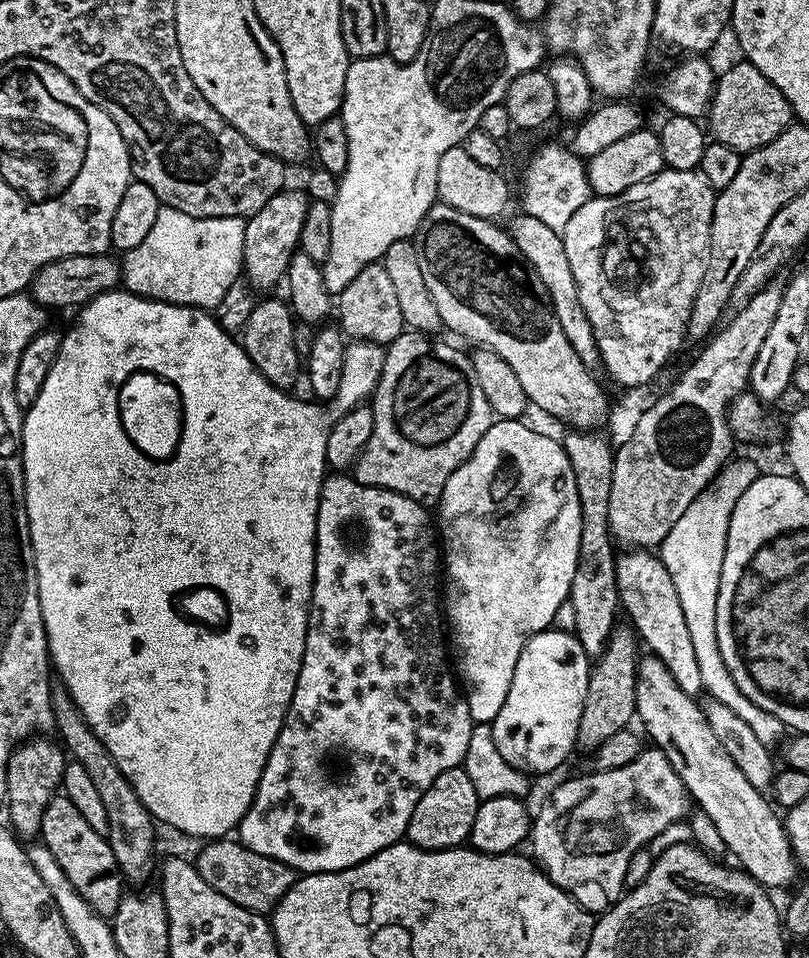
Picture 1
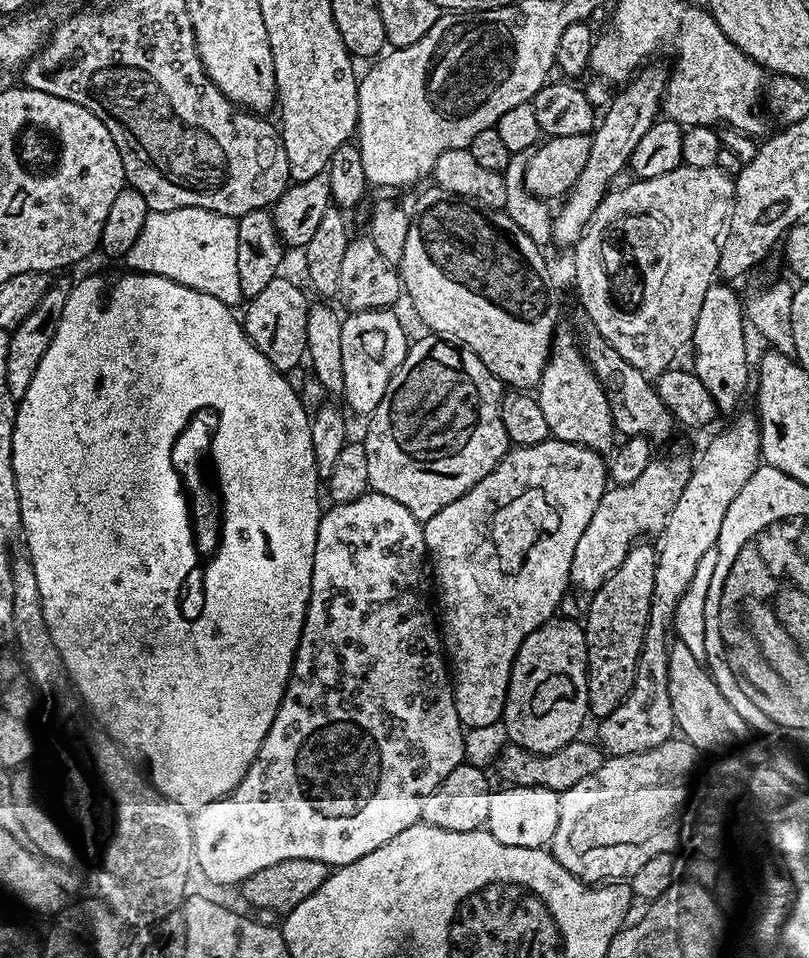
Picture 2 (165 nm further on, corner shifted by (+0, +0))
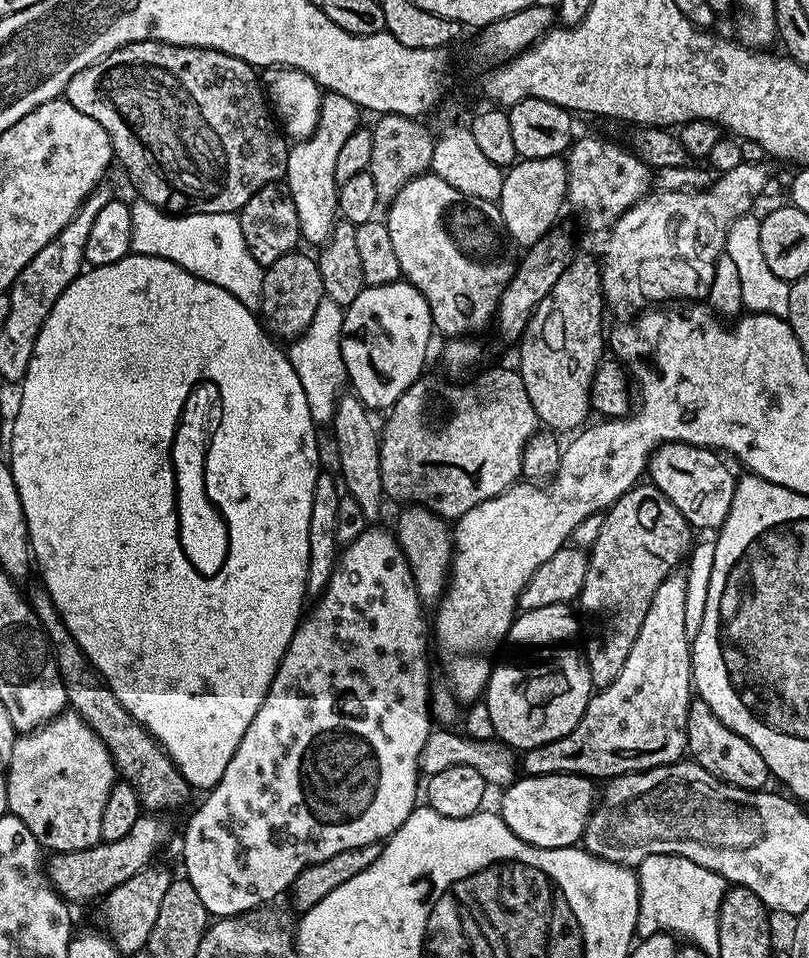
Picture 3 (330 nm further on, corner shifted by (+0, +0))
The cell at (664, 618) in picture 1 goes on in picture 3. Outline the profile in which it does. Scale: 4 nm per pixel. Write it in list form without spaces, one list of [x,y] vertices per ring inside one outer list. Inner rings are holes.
[[[699,698],[693,699],[688,706],[687,755],[695,763],[710,770],[714,778],[730,782],[730,786],[738,786],[751,792],[759,792],[769,787],[770,773],[762,754],[758,754],[758,750],[754,750],[754,746],[750,746],[750,742],[742,738],[742,734],[734,734],[729,730],[722,718],[718,718],[718,714],[714,714],[714,710],[710,710],[710,706],[706,706],[706,702]]]

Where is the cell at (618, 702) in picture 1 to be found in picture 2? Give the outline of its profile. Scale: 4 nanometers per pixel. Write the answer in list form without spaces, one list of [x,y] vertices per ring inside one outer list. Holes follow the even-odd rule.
[[[637,542],[626,554],[622,566],[606,578],[597,592],[591,593],[588,604],[588,617],[582,620],[584,641],[588,651],[588,710],[596,718],[609,716],[630,694],[640,661],[640,651],[644,645],[644,635],[648,629],[648,615],[654,594],[654,574],[656,573],[657,549],[648,542]]]

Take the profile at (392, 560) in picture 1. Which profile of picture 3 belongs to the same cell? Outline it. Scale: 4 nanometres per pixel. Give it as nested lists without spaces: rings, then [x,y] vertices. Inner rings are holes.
[[[380,526],[365,527],[364,532],[354,538],[354,542],[343,545],[338,556],[338,566],[332,569],[330,582],[320,593],[312,613],[305,615],[295,634],[290,638],[290,646],[274,674],[272,684],[268,688],[262,706],[258,706],[258,714],[254,714],[254,722],[242,734],[242,742],[238,742],[238,750],[234,750],[234,758],[230,758],[230,766],[226,766],[226,774],[207,793],[208,796],[200,804],[200,809],[188,820],[184,828],[184,872],[183,875],[194,886],[198,898],[202,898],[202,906],[206,906],[209,917],[242,916],[245,912],[259,909],[267,900],[280,896],[291,889],[294,878],[306,866],[322,862],[326,858],[334,858],[334,854],[342,854],[346,850],[354,850],[358,846],[370,846],[393,836],[406,822],[406,818],[417,807],[416,791],[422,788],[420,755],[426,744],[428,735],[434,729],[434,717],[430,707],[430,687],[428,688],[428,648],[430,652],[430,624],[424,621],[424,608],[416,583],[412,577],[412,568],[406,562],[404,552],[396,541],[395,535]]]

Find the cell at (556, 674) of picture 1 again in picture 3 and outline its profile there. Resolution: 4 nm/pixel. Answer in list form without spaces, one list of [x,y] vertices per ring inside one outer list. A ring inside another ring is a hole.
[[[555,604],[542,606],[542,610],[521,611],[508,632],[508,660],[502,661],[501,664],[499,661],[492,669],[486,689],[490,722],[494,722],[496,736],[513,750],[537,748],[570,734],[570,730],[578,726],[588,701],[594,695],[588,663],[584,661],[584,653],[577,644],[578,620],[577,617],[576,620],[572,617],[572,610],[569,605]]]

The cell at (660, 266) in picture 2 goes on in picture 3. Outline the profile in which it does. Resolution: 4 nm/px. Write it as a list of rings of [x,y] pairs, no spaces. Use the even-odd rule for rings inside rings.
[[[739,164],[734,170],[719,173],[709,192],[656,192],[649,191],[637,204],[632,204],[617,218],[607,233],[608,245],[602,256],[601,286],[603,299],[609,309],[632,312],[643,309],[647,300],[652,302],[672,302],[683,298],[696,302],[707,297],[714,282],[714,266],[724,252],[728,231],[739,216],[753,211],[752,199],[764,192],[768,184],[768,164]]]

